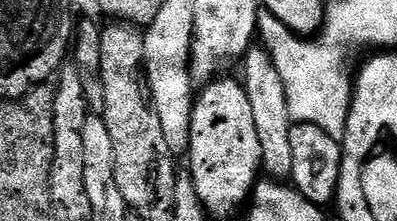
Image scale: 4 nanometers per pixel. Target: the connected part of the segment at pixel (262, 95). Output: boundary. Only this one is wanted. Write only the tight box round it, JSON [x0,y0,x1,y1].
[242,47,294,179]

